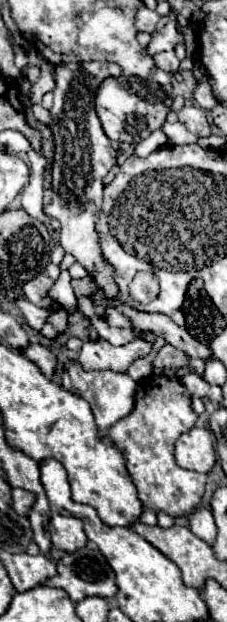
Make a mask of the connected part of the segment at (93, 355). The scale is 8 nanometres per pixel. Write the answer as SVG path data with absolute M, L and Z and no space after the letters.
M137 337L135 341L115 347L107 341L85 341L81 351L79 351L79 363L85 371L97 371L97 369L111 369L111 371L121 371L125 373L129 369L129 365L151 353L151 343L147 343L145 339Z

